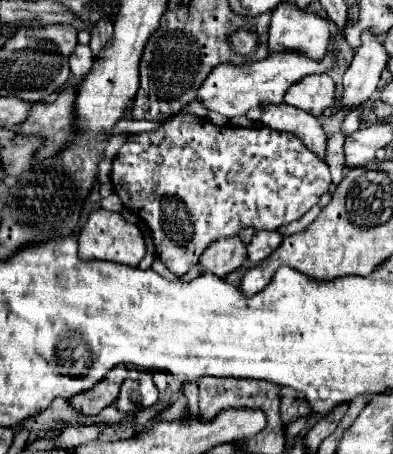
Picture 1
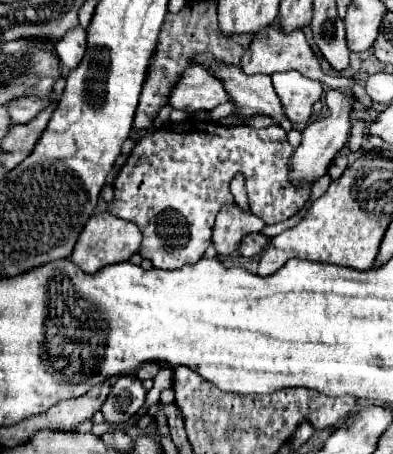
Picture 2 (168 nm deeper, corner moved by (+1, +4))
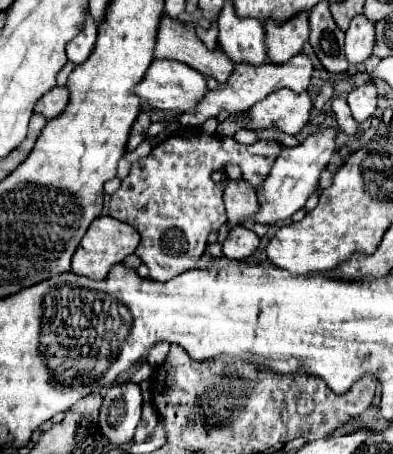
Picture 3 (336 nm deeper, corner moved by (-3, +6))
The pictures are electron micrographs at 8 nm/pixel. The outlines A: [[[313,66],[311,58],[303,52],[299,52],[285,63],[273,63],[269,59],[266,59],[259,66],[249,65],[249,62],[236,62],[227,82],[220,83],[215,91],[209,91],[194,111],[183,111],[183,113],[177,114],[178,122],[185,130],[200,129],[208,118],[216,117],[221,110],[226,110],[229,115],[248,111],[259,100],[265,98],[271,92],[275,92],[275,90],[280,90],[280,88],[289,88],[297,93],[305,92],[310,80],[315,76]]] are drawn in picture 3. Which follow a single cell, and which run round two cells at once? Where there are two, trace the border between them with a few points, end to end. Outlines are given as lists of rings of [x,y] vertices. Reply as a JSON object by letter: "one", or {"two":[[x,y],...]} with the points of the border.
{"A":"one"}

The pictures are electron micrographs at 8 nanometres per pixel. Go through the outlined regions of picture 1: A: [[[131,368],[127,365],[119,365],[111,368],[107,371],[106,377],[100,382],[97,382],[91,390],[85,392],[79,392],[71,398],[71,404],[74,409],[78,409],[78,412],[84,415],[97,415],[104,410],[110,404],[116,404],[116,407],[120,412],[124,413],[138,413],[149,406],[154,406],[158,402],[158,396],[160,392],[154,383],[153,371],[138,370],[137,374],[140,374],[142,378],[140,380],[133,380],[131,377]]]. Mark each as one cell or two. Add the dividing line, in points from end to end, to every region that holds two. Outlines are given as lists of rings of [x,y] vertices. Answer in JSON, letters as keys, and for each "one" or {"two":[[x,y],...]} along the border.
{"A":{"two":[[130,377],[120,384],[115,403]]}}

